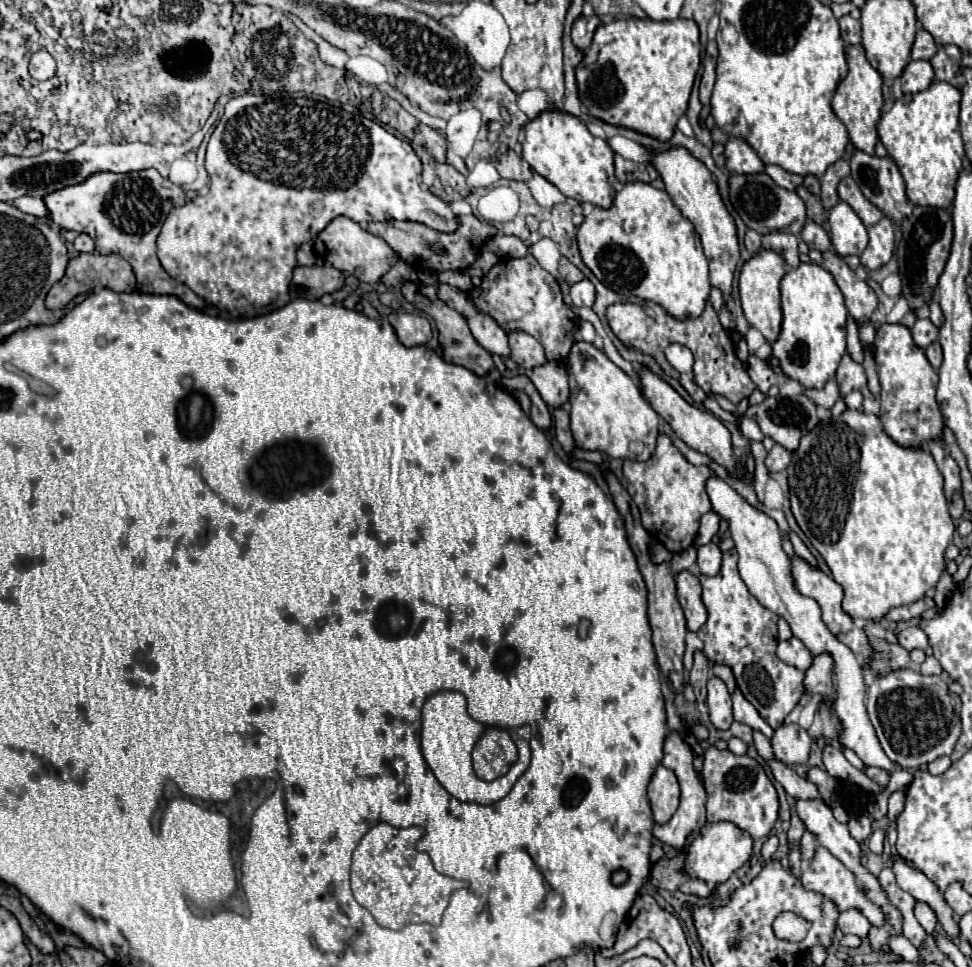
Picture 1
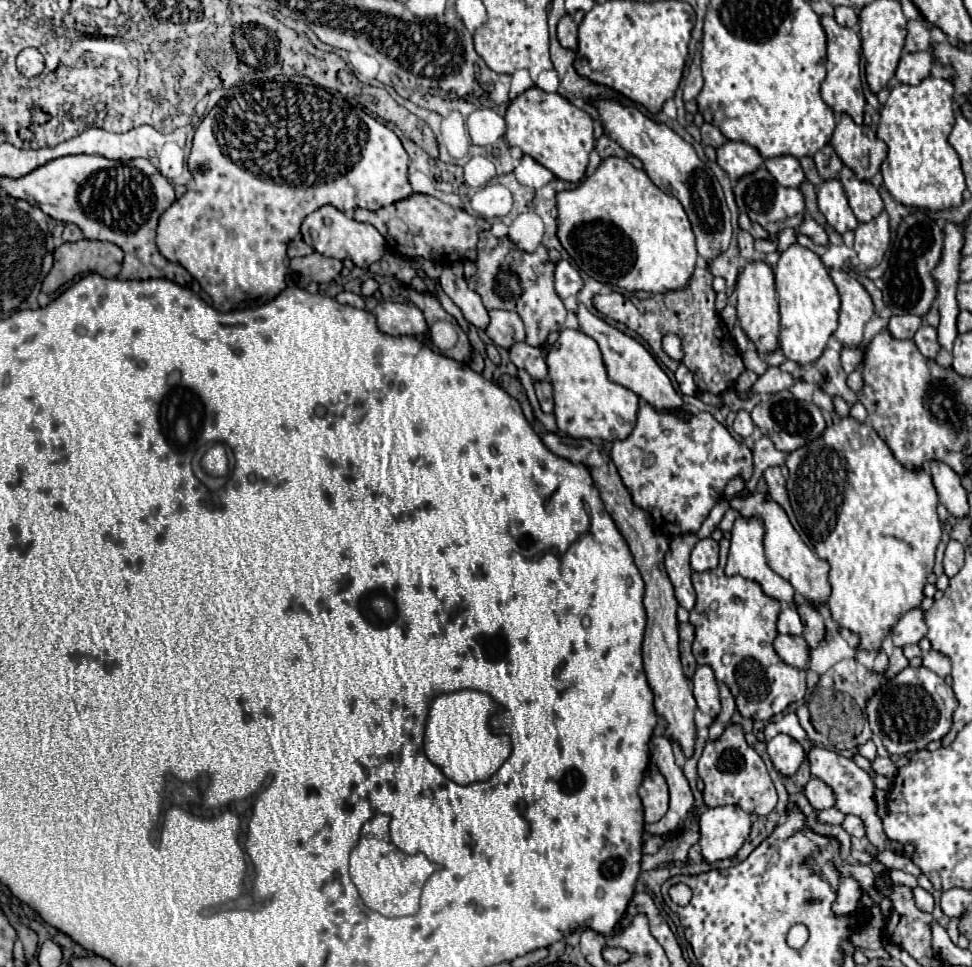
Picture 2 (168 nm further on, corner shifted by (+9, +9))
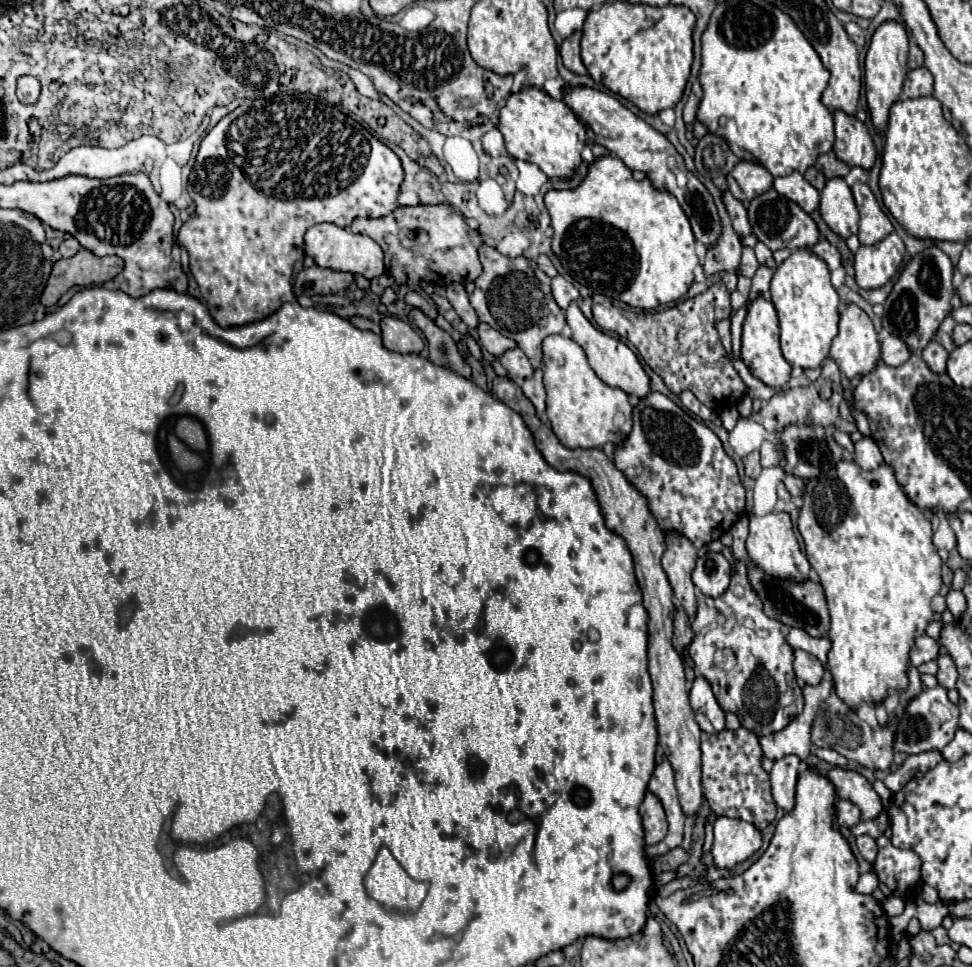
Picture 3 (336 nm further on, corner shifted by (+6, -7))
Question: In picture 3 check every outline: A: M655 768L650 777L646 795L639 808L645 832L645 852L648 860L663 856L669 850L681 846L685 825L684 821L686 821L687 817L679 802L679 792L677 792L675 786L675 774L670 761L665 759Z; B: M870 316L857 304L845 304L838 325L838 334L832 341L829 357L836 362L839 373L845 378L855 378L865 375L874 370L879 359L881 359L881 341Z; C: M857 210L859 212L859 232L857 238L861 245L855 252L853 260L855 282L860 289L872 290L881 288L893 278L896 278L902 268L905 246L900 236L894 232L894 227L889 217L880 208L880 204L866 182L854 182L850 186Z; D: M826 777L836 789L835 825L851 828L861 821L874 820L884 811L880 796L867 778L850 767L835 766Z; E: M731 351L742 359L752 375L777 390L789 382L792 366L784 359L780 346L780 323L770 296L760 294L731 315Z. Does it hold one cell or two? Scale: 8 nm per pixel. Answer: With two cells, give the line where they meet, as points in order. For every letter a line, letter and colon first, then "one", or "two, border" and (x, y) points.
A: two, border (648, 789), (659, 799), (668, 826), (665, 835), (659, 841), (646, 845)
B: one
C: two, border (893, 231), (874, 243), (861, 245)
D: two, border (837, 799), (851, 801), (858, 808), (861, 820)
E: two, border (746, 306), (740, 335), (741, 358)

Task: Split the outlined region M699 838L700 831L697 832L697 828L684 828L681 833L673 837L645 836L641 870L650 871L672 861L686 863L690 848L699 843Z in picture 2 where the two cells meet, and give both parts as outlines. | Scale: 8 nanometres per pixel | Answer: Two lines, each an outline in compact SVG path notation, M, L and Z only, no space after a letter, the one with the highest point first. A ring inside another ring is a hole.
M684 828L676 836L666 837L664 845L656 853L643 855L641 870L650 871L672 861L686 863L690 848L699 843L699 838L700 831L697 832L697 828Z
M648 835L645 836L644 844L642 847L642 854L653 854L658 851L664 845L666 839L661 835Z

